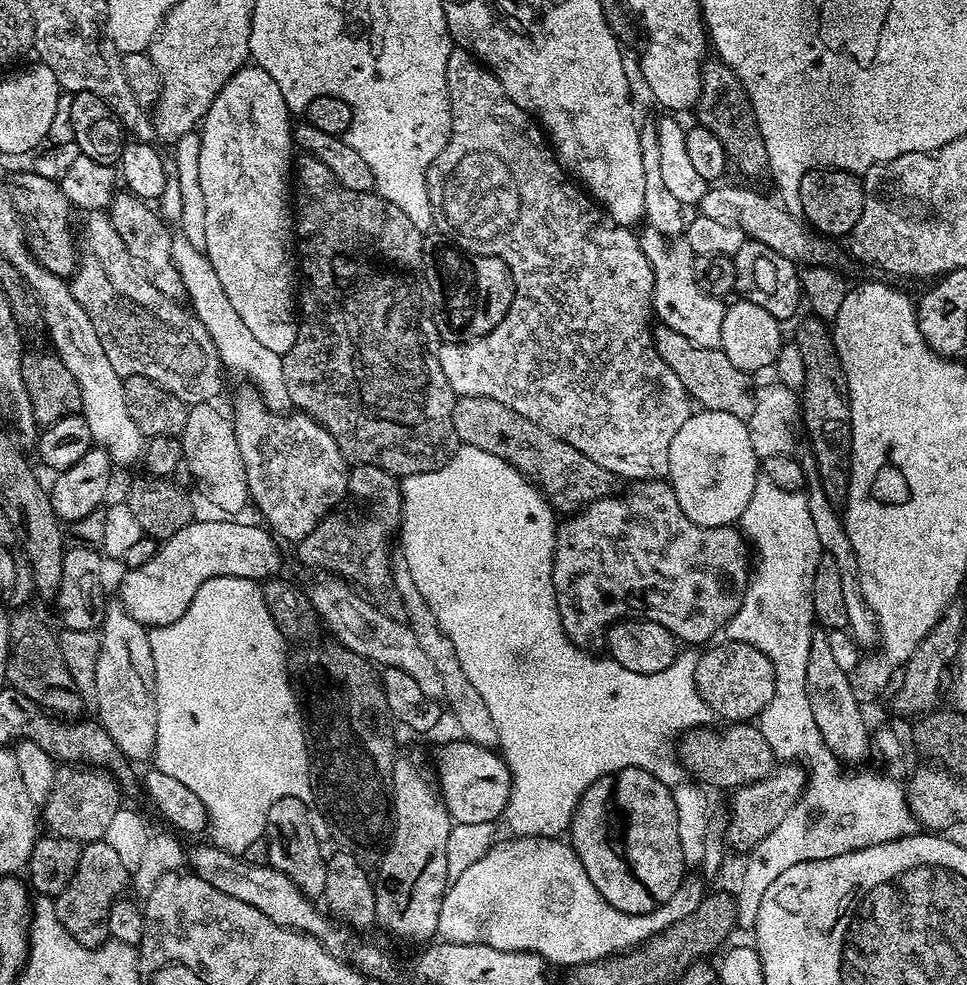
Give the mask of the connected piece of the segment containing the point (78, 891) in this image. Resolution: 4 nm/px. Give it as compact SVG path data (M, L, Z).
M92 842L81 851L78 866L59 896L54 900L57 922L73 938L87 948L99 948L109 939L108 915L116 901L125 895L124 887L130 884L130 873L122 866L121 859L105 842Z

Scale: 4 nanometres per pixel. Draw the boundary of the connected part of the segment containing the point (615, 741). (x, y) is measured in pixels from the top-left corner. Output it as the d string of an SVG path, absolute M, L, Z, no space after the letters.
M461 446L438 470L406 476L399 483L404 501L402 502L398 538L400 538L401 546L404 547L402 558L410 570L410 578L414 578L414 586L418 586L418 591L422 594L422 598L426 598L430 610L434 610L441 630L450 638L450 642L454 642L458 662L462 662L462 670L466 670L466 678L470 678L470 682L474 682L478 694L482 694L482 702L486 702L486 706L490 706L490 718L494 718L494 726L498 726L498 738L500 739L498 748L512 773L512 792L509 794L508 807L502 815L503 822L508 823L508 828L512 831L509 833L513 837L563 837L569 831L572 812L580 800L580 795L594 782L611 777L627 768L641 768L654 774L654 778L658 778L663 784L671 785L673 783L672 771L678 768L677 757L673 755L674 741L694 728L707 725L711 721L708 719L713 719L714 716L696 689L696 667L700 661L700 652L696 650L681 651L677 655L676 661L666 670L647 676L646 674L634 674L630 670L618 666L610 658L599 660L598 657L592 656L596 654L589 654L585 649L570 643L556 609L556 595L552 585L550 557L556 545L558 529L554 522L552 525L554 509L548 503L544 493L528 477L514 466L507 464L502 458L498 458L494 454L486 454L486 450Z

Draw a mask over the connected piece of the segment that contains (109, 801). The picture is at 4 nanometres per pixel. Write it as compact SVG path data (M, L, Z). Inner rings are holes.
M61 763L54 774L54 786L48 800L42 805L42 824L45 829L64 832L60 824L110 824L114 814L122 808L117 777L96 766L77 766L75 763Z

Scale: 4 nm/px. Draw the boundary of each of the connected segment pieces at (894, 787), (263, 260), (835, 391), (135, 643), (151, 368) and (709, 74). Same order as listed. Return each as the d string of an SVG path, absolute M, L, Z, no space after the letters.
M760 478L756 481L754 486L754 492L750 497L749 505L746 506L745 512L740 516L738 521L738 528L741 533L746 537L750 543L756 547L756 564L754 560L754 571L751 573L748 587L744 589L744 600L740 604L740 608L728 619L727 624L724 625L722 632L727 639L730 640L741 640L746 642L750 646L754 646L758 650L762 650L762 654L766 654L766 658L770 658L770 662L774 666L774 698L770 698L770 702L764 707L763 712L758 717L758 727L760 733L766 738L766 742L770 742L770 750L776 755L777 761L780 762L799 762L801 765L806 766L806 781L805 788L799 799L796 800L794 806L787 811L785 818L779 822L778 826L774 830L768 832L766 838L762 842L755 845L755 847L747 855L746 866L740 880L740 888L736 890L735 901L736 901L736 923L739 929L748 928L753 929L756 925L758 916L758 908L761 906L762 898L766 894L766 890L774 879L778 878L784 870L790 870L790 867L796 866L798 862L814 861L814 860L825 860L826 858L838 857L843 853L850 853L856 849L869 848L872 845L882 845L888 841L900 840L904 836L913 835L918 828L917 824L910 824L914 818L912 812L908 808L907 797L903 788L900 785L884 776L874 776L872 774L864 774L856 770L854 774L846 774L844 771L845 767L841 764L839 757L834 755L832 751L827 748L824 744L822 734L818 730L818 722L814 722L814 714L810 710L810 698L808 697L808 687L806 686L806 666L808 665L808 659L810 658L810 646L812 645L812 637L814 635L814 617L812 615L812 583L814 582L814 574L816 573L816 567L820 561L822 555L822 549L818 542L818 533L814 531L814 518L810 518L810 506L808 505L807 495L803 491L791 492L790 490L782 490L778 486L774 486L774 482L770 482L767 478Z
M245 66L239 68L236 73L222 86L218 98L210 106L202 121L202 131L199 133L201 140L201 156L198 158L198 175L202 186L203 197L206 200L205 216L205 242L202 251L207 256L210 266L214 266L214 274L218 274L218 282L222 282L224 296L230 302L230 306L246 322L246 330L266 346L266 350L274 350L285 353L294 346L296 341L296 326L298 323L297 297L294 295L294 284L292 288L292 272L294 276L294 256L290 251L290 245L294 240L294 216L290 211L290 177L294 172L294 124L290 119L290 113L286 102L282 98L282 90L278 90L278 82L266 74L259 66Z
M812 314L806 316L797 326L794 336L798 354L802 354L802 362L806 366L802 389L802 420L804 416L804 428L812 443L810 455L816 460L822 490L833 506L840 506L848 499L848 483L852 477L852 407L848 401L848 383L829 325Z
M113 602L105 607L98 629L100 653L95 711L100 712L99 723L120 748L121 754L132 762L147 756L149 759L156 751L156 671L148 634L149 629L139 624L123 604Z
M89 211L84 217L84 229L78 232L78 263L70 283L74 298L78 298L78 306L90 314L90 322L94 322L94 330L98 330L98 342L102 342L110 366L114 366L121 378L145 376L158 382L186 405L215 401L215 396L224 388L224 380L220 377L220 351L214 346L214 338L210 338L210 330L206 330L191 307L166 298L162 290L154 290L136 261L130 258L126 242L118 238L118 230L114 230L107 211Z
M708 58L704 61L704 67L700 69L702 90L700 100L694 109L699 127L718 134L718 142L728 152L729 161L736 164L744 172L768 172L768 155L766 154L766 142L760 133L760 127L756 121L756 115L752 109L752 103L748 92L742 86L742 82L719 58Z

